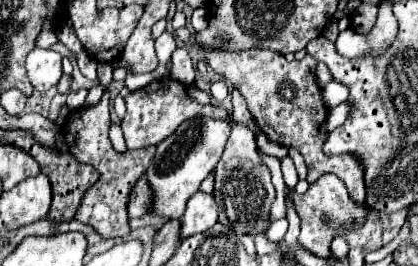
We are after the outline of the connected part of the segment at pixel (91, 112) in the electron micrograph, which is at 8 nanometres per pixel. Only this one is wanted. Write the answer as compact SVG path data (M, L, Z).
M105 91L99 105L71 113L61 133L65 137L71 155L77 161L89 163L99 171L99 181L85 193L75 219L91 225L101 237L125 239L131 231L127 223L127 193L131 193L131 183L135 183L147 171L151 157L155 155L155 147L147 147L141 151L127 151L123 155L117 153L109 139L111 126L109 105L110 94Z

